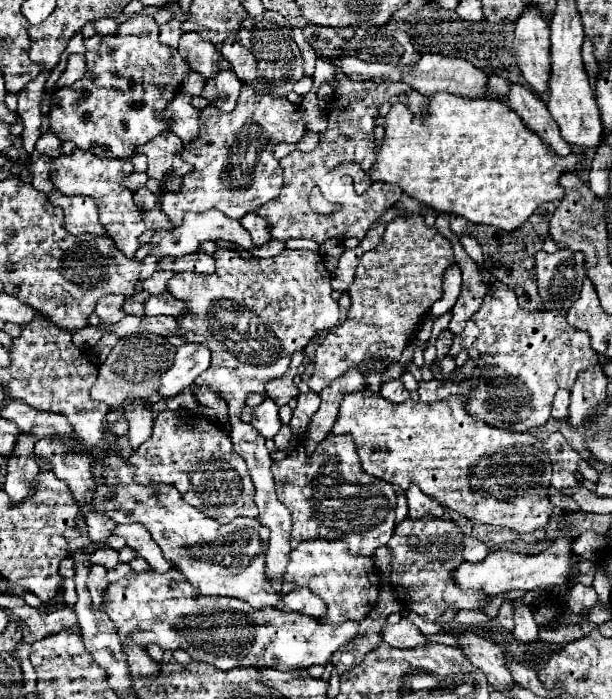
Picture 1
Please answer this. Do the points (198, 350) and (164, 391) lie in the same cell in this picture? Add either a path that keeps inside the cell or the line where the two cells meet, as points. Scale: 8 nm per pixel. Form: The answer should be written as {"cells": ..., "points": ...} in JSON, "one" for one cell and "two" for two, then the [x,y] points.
{"cells":"one","points":[[195,371]]}

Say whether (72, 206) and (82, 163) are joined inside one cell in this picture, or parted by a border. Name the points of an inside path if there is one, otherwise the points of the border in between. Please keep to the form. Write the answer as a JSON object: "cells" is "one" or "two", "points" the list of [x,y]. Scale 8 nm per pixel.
{"cells":"two","points":[[54,187],[57,187],[59,191],[68,196],[84,195],[93,198],[98,209],[101,225],[107,230],[107,234]]}

